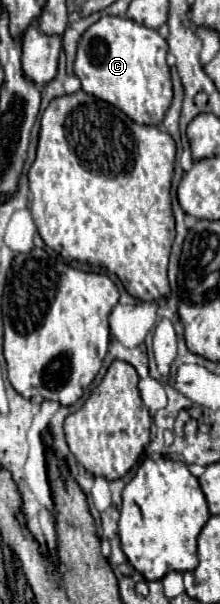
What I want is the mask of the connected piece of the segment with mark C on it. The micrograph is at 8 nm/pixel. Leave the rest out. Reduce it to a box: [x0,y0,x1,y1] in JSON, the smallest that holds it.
[75,17,173,125]

